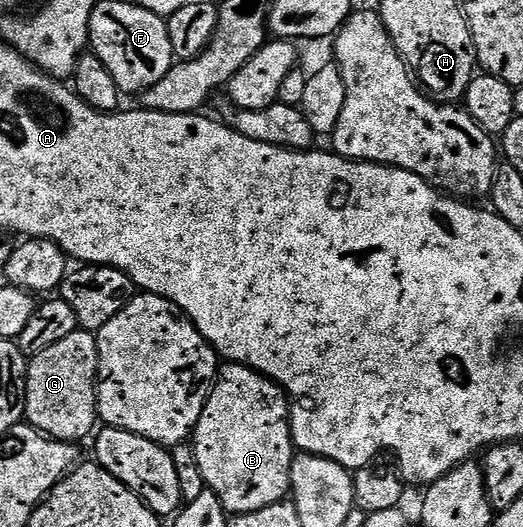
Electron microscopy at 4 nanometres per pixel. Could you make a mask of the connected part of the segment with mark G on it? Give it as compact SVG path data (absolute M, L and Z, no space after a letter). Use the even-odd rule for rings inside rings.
M83 330L70 334L70 338L62 338L62 342L54 342L50 350L42 350L42 354L31 357L26 364L24 381L27 423L53 440L81 442L88 435L89 439L98 424L96 390L99 366L96 337Z

